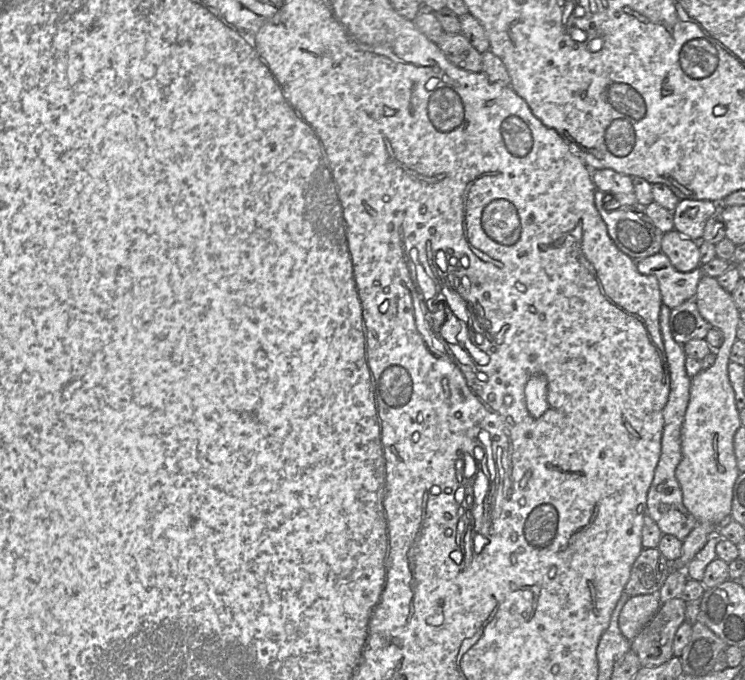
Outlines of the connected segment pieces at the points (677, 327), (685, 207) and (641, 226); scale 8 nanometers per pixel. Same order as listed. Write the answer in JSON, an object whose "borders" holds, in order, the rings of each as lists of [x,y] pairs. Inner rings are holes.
{"borders":[[[[689,299],[671,310],[669,326],[673,339],[681,345],[692,339],[705,339],[712,328],[699,313],[695,299]]],[[[681,199],[673,211],[674,229],[700,242],[707,220],[718,211],[719,204],[710,200]]],[[[596,189],[594,193],[595,206],[606,224],[608,234],[617,248],[634,261],[639,261],[661,252],[661,242],[664,235],[646,215],[640,206],[621,206],[613,194]]]]}

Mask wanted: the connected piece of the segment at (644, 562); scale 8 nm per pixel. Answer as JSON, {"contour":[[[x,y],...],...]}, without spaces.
{"contour":[[[643,548],[632,565],[624,591],[630,597],[658,594],[671,566],[658,548]]]}

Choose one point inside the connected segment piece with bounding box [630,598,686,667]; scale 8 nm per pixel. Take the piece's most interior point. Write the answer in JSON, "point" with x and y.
{"point":[653,645]}

